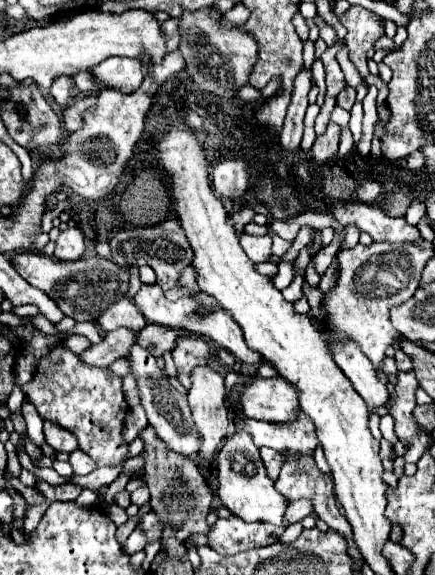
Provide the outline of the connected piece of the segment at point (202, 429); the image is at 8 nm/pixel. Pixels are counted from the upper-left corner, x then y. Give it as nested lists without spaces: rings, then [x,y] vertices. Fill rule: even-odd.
[[[200,366],[192,372],[192,388],[188,392],[188,404],[192,410],[192,418],[196,422],[196,432],[200,434],[200,450],[196,452],[198,458],[206,462],[206,468],[212,468],[212,462],[220,450],[222,440],[226,438],[228,428],[228,408],[226,408],[226,390],[224,378],[212,370],[210,366]]]

